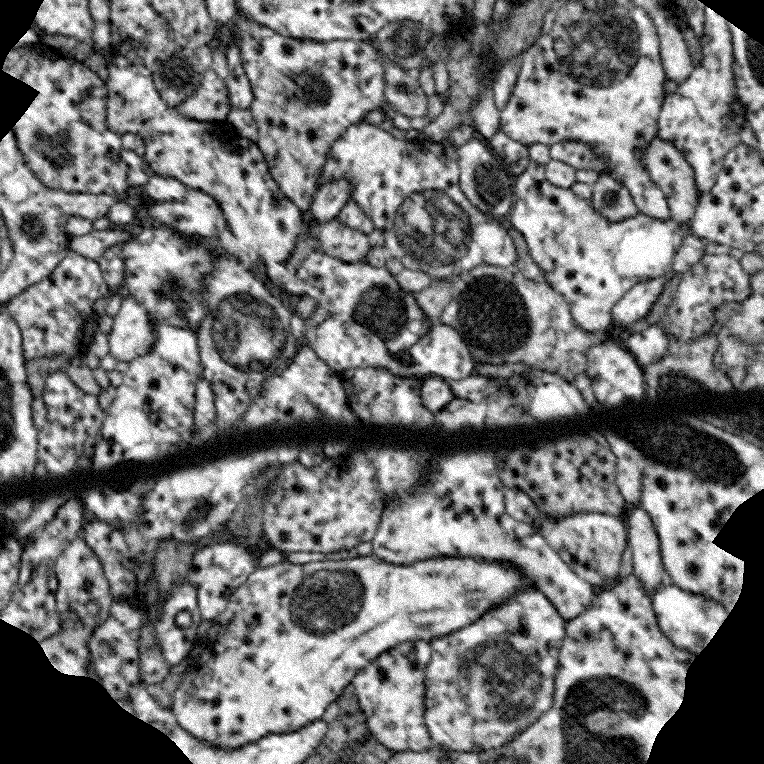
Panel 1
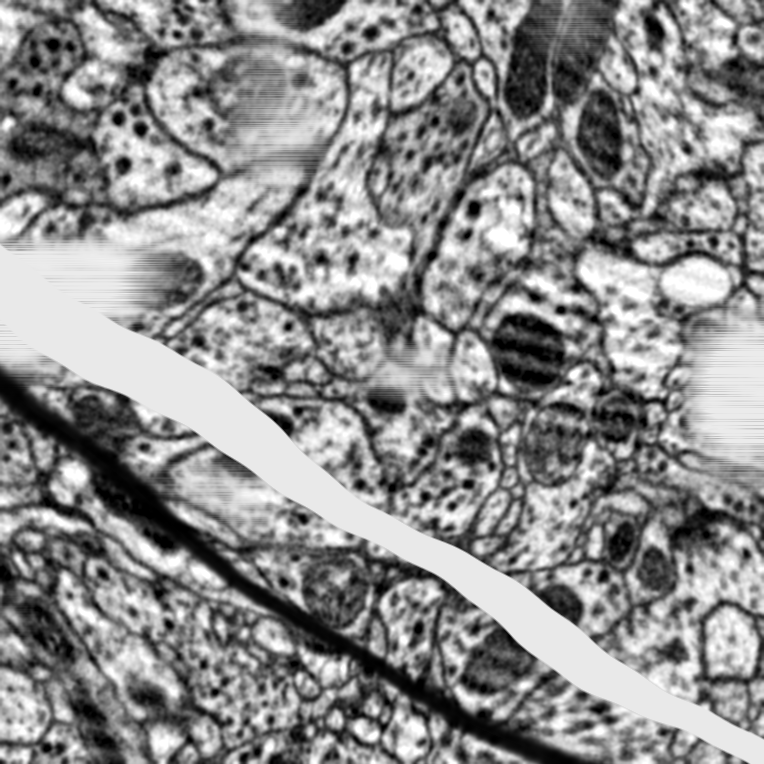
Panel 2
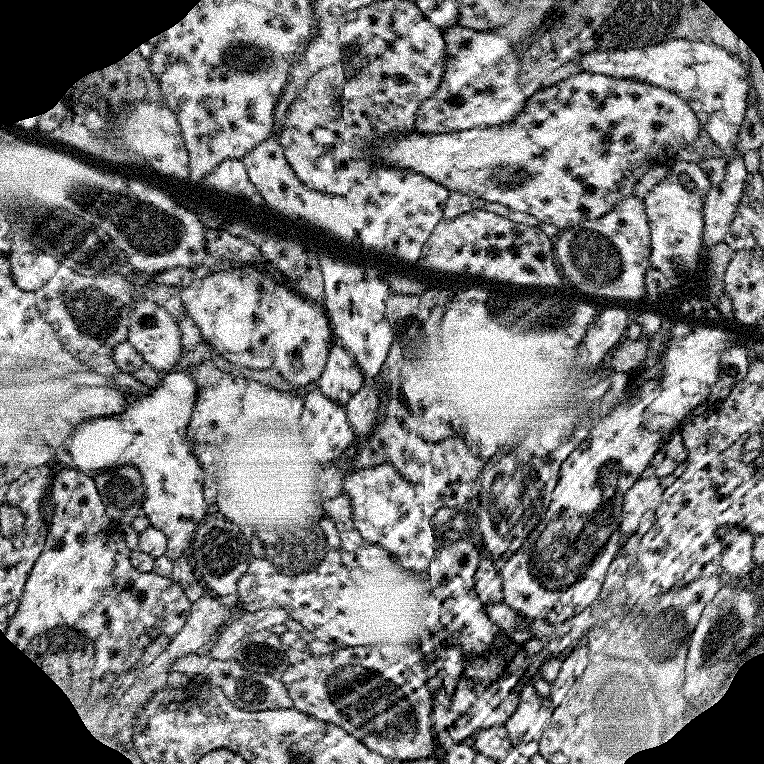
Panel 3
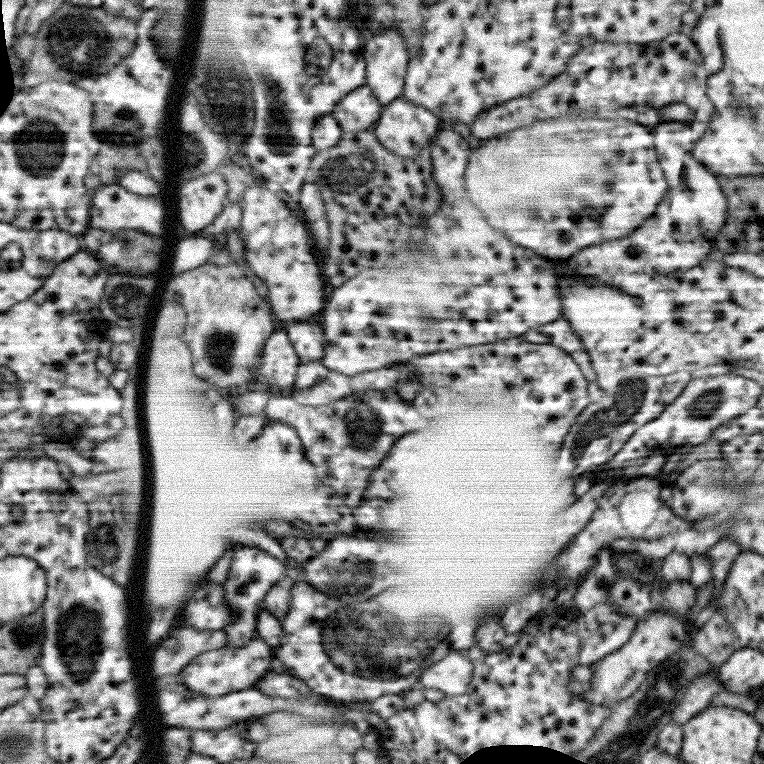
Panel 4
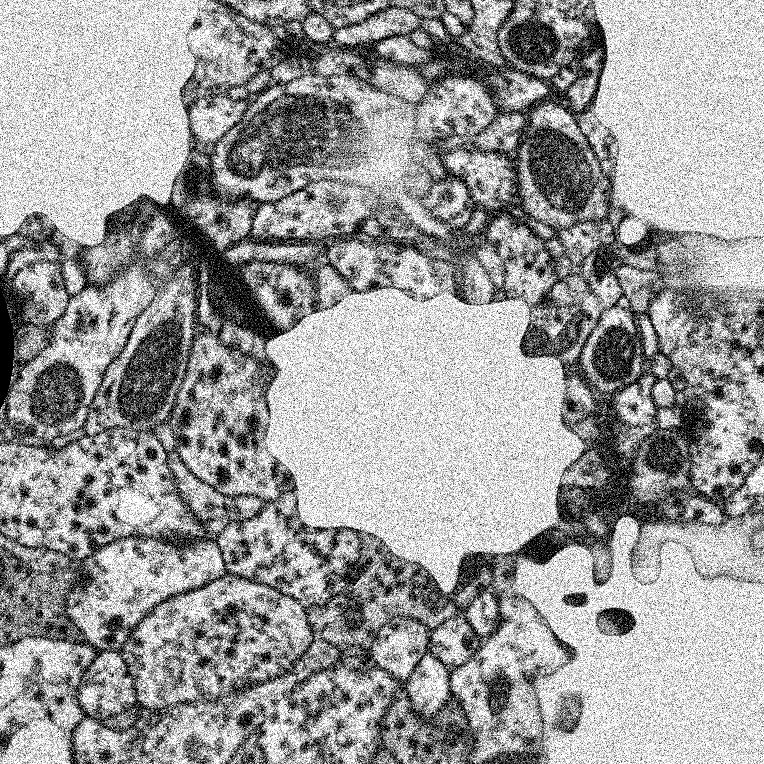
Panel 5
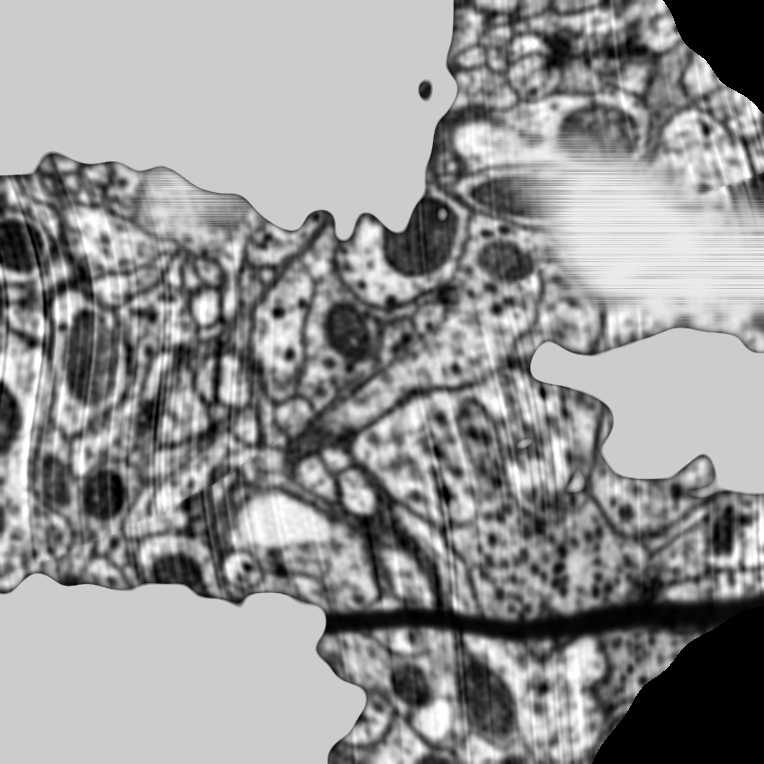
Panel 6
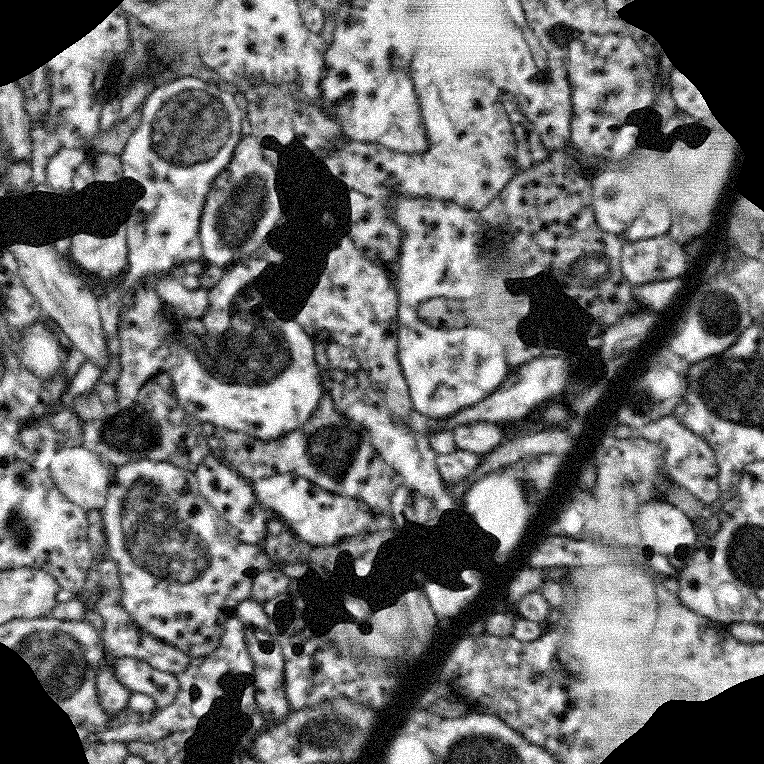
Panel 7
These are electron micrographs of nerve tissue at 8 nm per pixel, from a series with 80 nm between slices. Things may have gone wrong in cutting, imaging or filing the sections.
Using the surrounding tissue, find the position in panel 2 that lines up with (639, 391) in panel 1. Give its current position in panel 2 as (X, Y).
(577, 174)

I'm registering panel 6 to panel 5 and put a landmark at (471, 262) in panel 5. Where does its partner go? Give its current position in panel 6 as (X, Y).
(224, 356)

